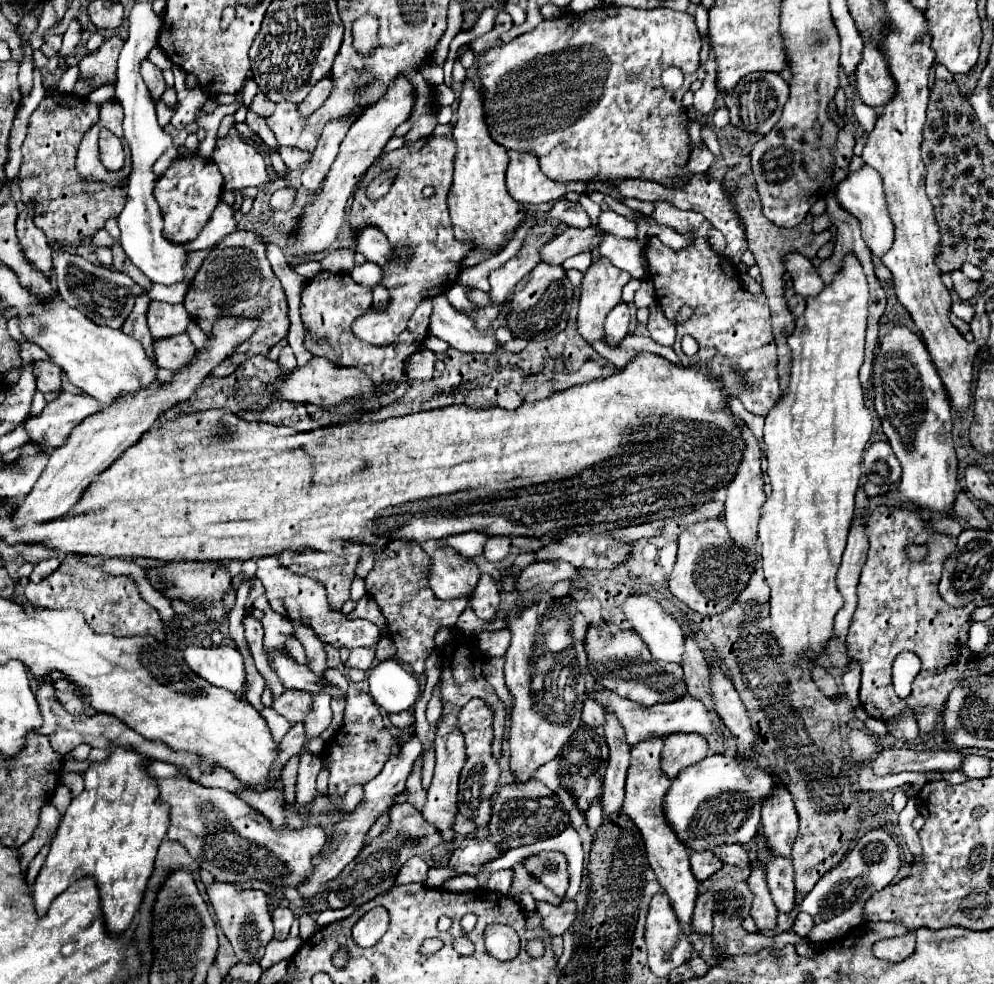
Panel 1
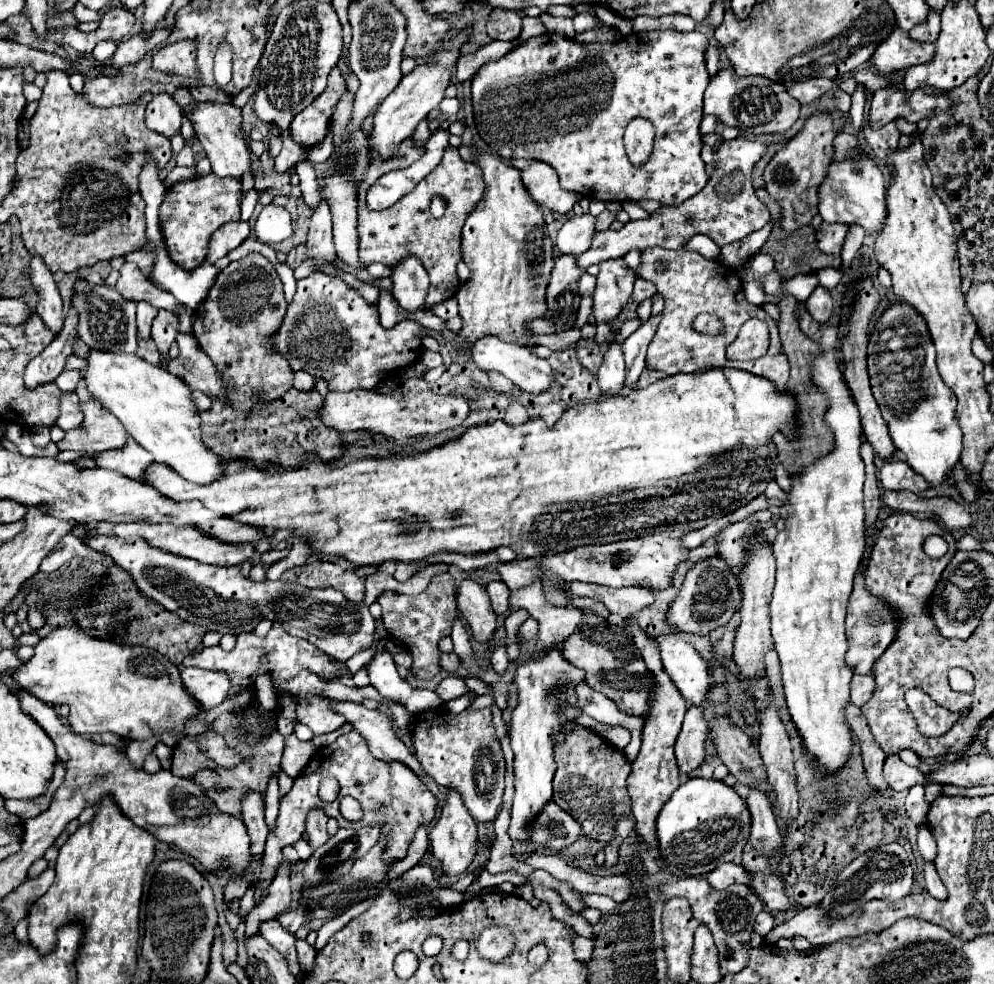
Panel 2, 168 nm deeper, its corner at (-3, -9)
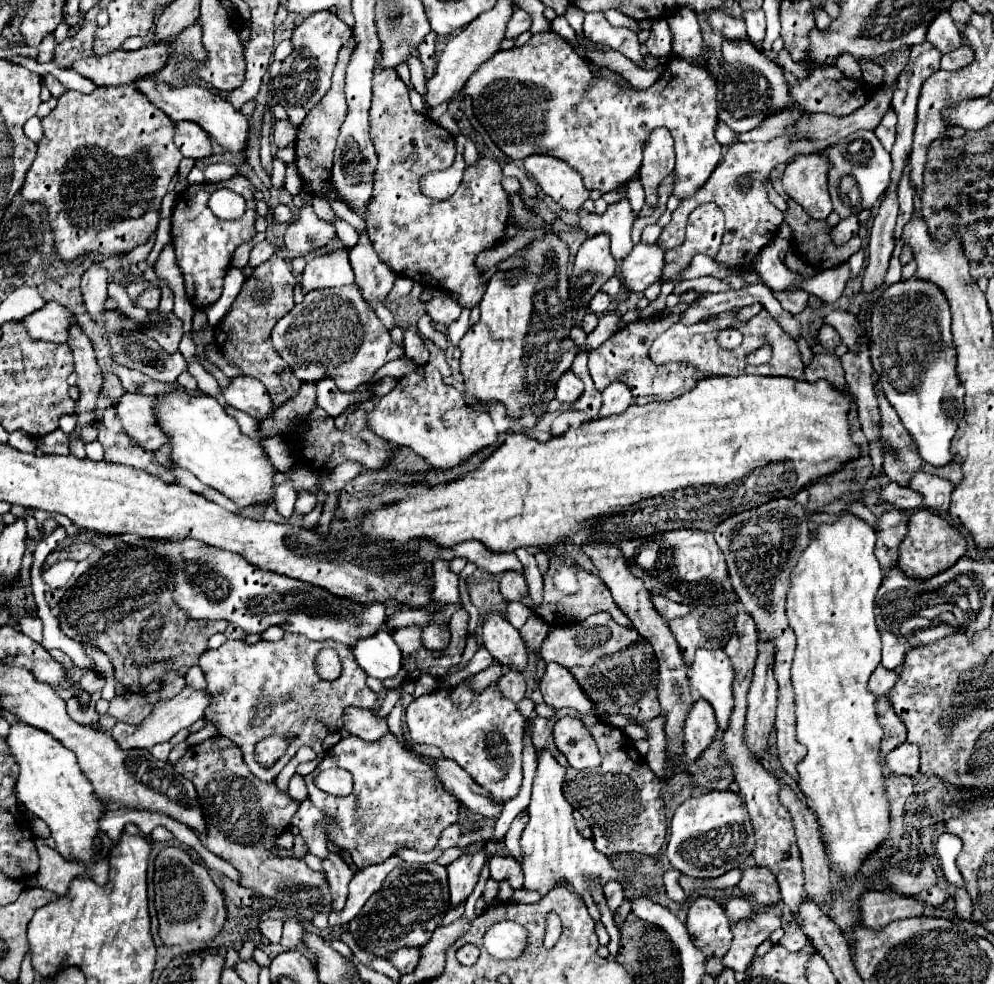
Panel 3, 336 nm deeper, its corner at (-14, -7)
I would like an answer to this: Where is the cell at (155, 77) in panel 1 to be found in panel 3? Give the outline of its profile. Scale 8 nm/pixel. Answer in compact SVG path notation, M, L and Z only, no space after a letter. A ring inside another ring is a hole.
M178 122L176 124L176 146L186 158L204 160L212 156L212 142L206 132L198 124L192 122Z

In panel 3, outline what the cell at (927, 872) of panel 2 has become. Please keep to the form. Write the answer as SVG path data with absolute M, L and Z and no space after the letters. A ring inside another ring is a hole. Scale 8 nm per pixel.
M958 888L954 900L956 900L956 916L958 916L960 920L964 920L964 922L974 924L974 920L970 920L970 916L972 916L972 904L970 904L968 892L962 890L962 888Z

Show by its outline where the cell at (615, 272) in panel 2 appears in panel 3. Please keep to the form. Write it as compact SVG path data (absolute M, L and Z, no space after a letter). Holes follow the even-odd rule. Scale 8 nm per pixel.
M638 244L624 258L622 278L632 292L644 292L650 284L662 280L662 264L666 250L658 244Z

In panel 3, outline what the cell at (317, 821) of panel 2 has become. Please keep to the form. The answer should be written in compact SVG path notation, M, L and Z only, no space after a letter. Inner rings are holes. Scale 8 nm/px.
M334 852L330 854L330 858L324 860L324 870L326 870L328 886L330 886L330 892L332 892L332 910L342 912L344 904L346 904L346 898L348 898L348 884L352 880L354 872Z

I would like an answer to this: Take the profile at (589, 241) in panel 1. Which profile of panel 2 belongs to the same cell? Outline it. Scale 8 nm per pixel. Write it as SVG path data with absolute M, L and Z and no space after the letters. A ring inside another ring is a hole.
M723 140L717 146L717 162L709 176L707 186L679 206L663 206L657 214L651 214L647 220L627 222L619 230L597 232L591 248L577 256L577 266L587 270L591 264L599 264L611 258L623 258L629 250L661 246L669 250L679 250L693 234L709 236L717 246L725 246L735 242L749 232L755 232L769 222L767 206L755 196L755 188L751 184L751 168L757 164L761 154L765 152L765 144L759 140Z

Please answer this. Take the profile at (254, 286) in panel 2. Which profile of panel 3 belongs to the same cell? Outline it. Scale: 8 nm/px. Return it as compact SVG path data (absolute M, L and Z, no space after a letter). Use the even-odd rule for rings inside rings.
M274 254L268 262L260 264L252 278L248 278L242 286L242 292L238 294L232 310L228 316L214 328L214 336L218 346L222 348L226 360L234 366L238 366L246 376L258 378L266 390L272 396L272 402L276 406L282 406L290 398L294 398L300 390L300 380L294 376L292 368L278 356L276 348L272 346L270 332L274 324L286 316L294 308L294 286L296 278L290 270L290 266Z

